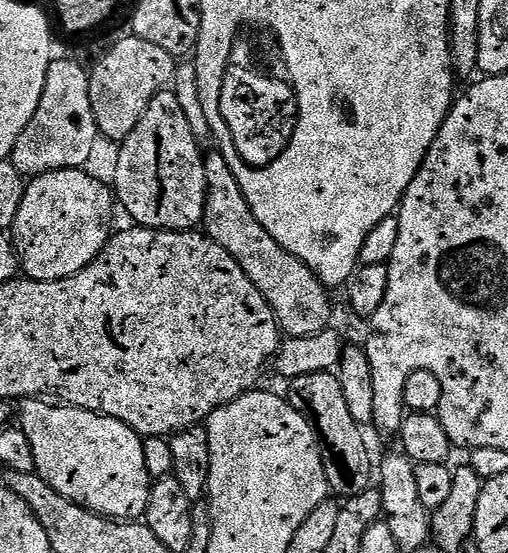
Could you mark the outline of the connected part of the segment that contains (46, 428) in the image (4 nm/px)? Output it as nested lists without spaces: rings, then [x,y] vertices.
[[[24,399],[18,405],[18,425],[34,451],[36,472],[58,495],[78,503],[92,513],[113,519],[140,519],[148,511],[150,478],[146,471],[146,459],[142,456],[144,438],[129,425],[103,413],[91,413],[88,409],[75,409],[67,403],[49,403],[44,399]]]

